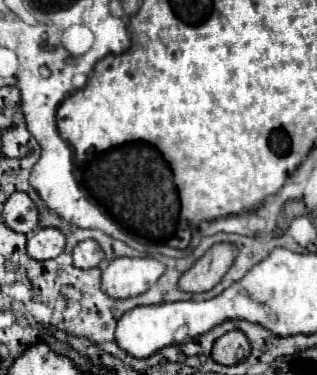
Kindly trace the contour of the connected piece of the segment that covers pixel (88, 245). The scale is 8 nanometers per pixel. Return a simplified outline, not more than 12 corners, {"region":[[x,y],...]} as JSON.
{"region":[[93,239],[73,249],[73,265],[91,269],[103,263],[103,253]]}

